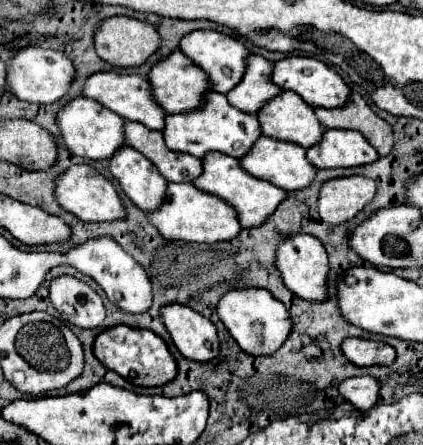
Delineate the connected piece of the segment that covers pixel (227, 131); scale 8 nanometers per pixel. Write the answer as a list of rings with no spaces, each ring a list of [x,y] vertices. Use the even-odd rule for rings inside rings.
[[[209,91],[205,95],[205,103],[201,103],[197,109],[189,113],[165,115],[165,127],[161,133],[163,133],[165,145],[171,151],[189,153],[193,157],[203,157],[207,151],[219,151],[239,159],[251,149],[251,143],[259,139],[259,121],[255,119],[255,115],[249,115],[231,107],[225,95]]]

